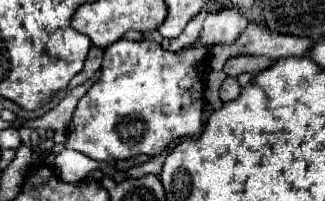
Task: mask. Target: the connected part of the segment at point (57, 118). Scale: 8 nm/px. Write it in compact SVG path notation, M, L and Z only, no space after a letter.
M97 70L95 76L89 78L87 82L83 82L81 86L69 90L67 96L65 96L53 110L49 110L49 112L47 112L45 116L41 116L41 118L31 120L29 126L31 126L31 128L45 128L45 130L47 130L47 128L53 128L53 130L67 130L67 126L69 126L69 122L71 122L71 116L73 116L73 110L75 110L79 98L81 98L99 78L101 78L101 70Z

